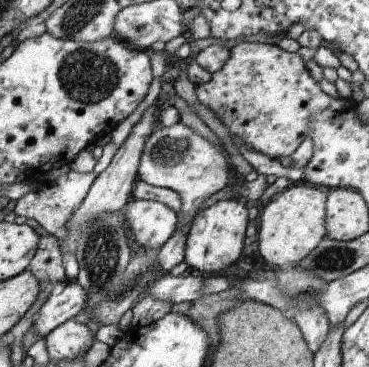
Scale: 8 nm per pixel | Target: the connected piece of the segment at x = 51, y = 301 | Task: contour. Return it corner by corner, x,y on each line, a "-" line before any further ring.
75,280
68,281
62,293
50,295
48,301
42,305
40,315
33,325
35,333
44,339
56,327
82,313
88,301
88,293

